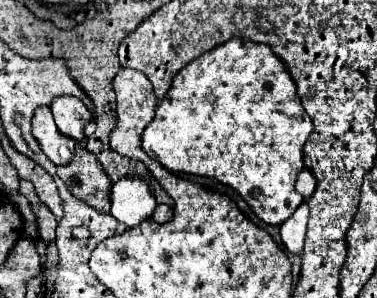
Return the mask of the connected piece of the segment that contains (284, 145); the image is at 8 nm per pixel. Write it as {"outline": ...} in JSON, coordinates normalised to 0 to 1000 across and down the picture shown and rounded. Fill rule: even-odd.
{"outline":[[[615,128],[525,188],[462,255],[451,309],[414,356],[414,389],[377,450],[377,497],[451,577],[552,591],[615,624],[690,738],[732,758],[759,745],[806,678],[780,611],[796,570],[806,570],[801,497],[828,436],[828,403],[801,362],[785,282],[716,154]]]}

